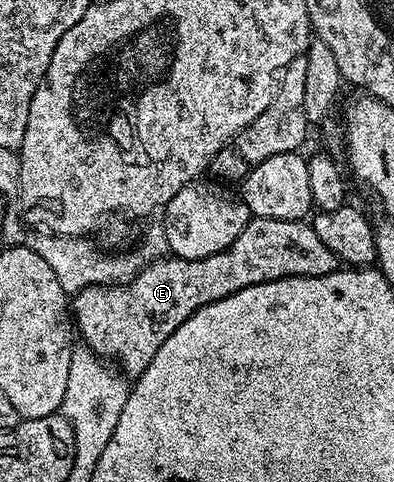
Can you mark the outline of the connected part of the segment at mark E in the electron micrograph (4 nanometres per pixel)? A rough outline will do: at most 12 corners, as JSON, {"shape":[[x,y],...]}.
{"shape":[[309,222],[80,289],[81,342],[127,380],[204,305],[339,270]]}

